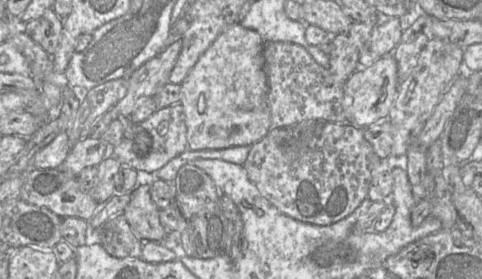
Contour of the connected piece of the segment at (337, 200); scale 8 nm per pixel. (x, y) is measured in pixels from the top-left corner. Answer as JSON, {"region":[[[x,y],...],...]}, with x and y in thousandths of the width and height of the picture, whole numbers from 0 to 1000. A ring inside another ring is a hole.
{"region":[[[624,437],[606,455],[562,459],[550,491],[519,523],[519,541],[502,595],[519,649],[535,674],[539,692],[585,763],[627,796],[662,810],[685,806],[724,774],[761,710],[770,652],[778,627],[786,620],[790,570],[755,495],[753,470],[755,462],[720,437]]]}

